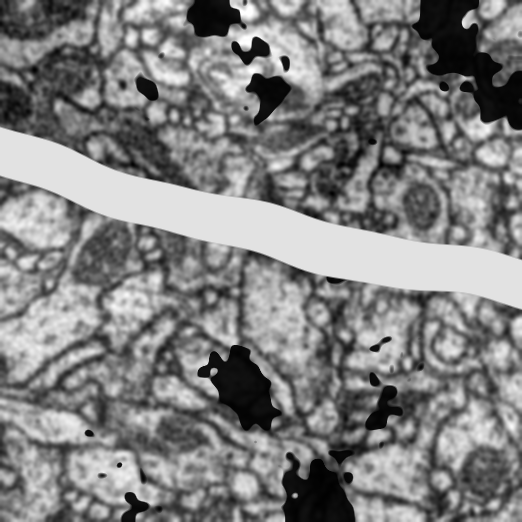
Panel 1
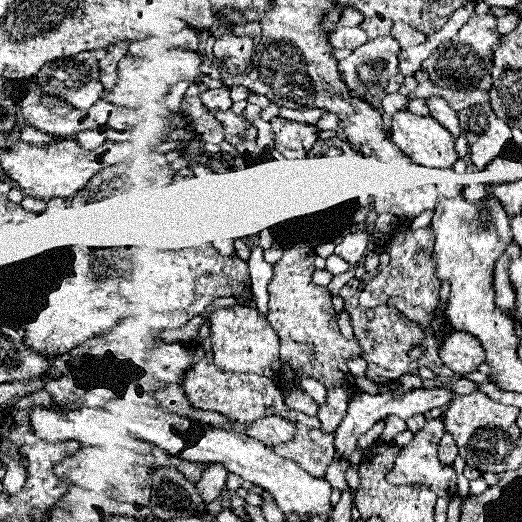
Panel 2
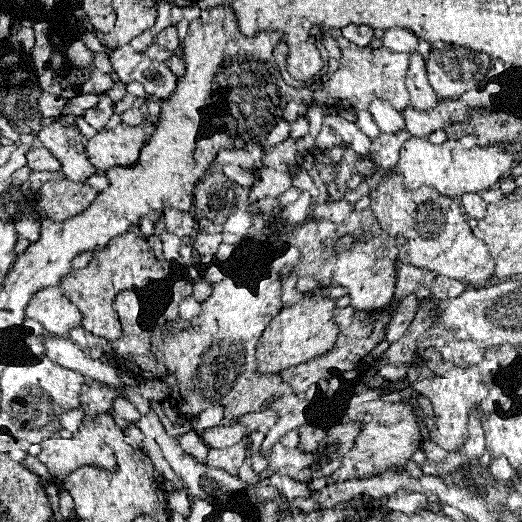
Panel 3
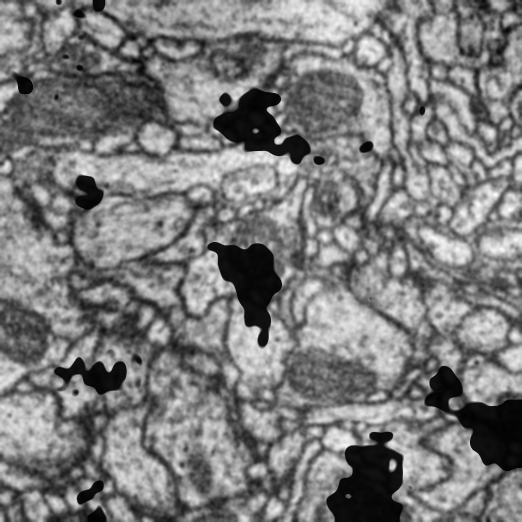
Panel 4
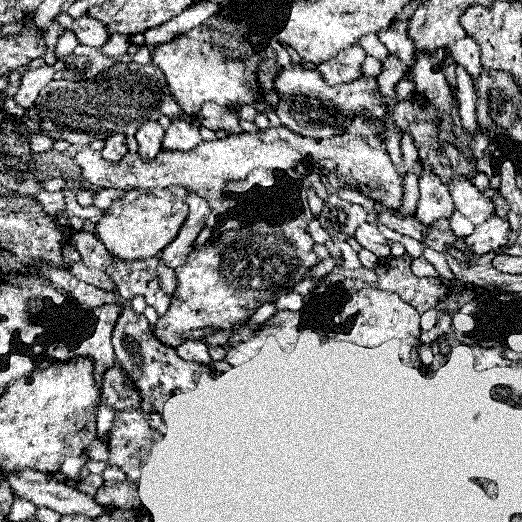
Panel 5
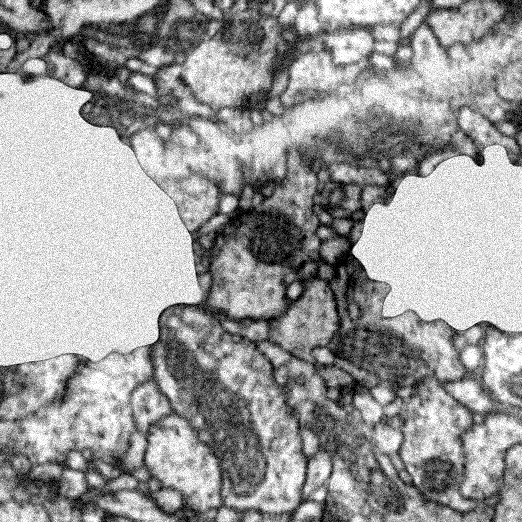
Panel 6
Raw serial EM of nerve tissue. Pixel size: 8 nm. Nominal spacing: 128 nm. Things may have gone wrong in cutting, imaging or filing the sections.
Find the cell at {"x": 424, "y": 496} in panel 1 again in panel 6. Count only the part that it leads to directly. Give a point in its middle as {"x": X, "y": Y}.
{"x": 485, "y": 446}

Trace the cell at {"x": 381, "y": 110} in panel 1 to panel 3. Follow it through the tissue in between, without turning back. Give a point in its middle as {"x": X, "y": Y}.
{"x": 129, "y": 117}

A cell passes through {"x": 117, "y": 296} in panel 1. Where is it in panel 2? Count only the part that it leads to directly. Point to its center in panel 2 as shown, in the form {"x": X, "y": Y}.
{"x": 178, "y": 295}

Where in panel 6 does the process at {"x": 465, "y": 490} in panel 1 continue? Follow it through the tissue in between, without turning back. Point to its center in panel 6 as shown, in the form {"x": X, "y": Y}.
{"x": 518, "y": 372}

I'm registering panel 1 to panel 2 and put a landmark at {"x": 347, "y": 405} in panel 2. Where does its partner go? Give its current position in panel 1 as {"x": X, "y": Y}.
{"x": 329, "y": 433}

